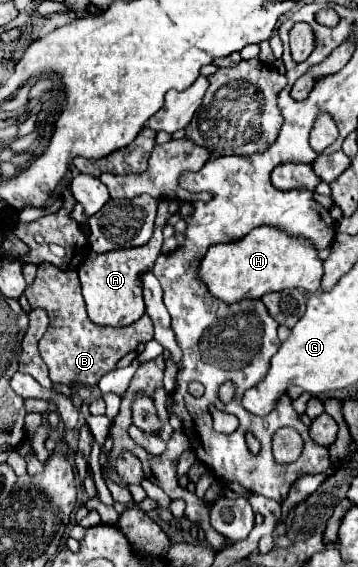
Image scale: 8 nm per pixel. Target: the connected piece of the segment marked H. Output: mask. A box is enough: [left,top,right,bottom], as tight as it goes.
[197,227,323,305]

